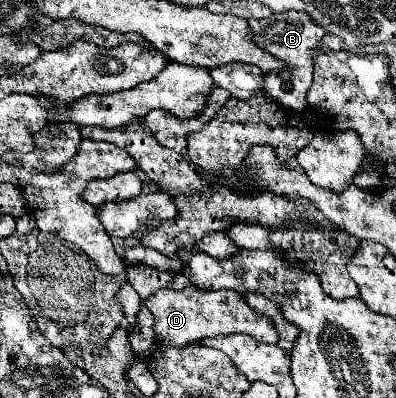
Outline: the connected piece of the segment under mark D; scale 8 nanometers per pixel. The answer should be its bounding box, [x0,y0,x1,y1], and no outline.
[145,288,279,348]

